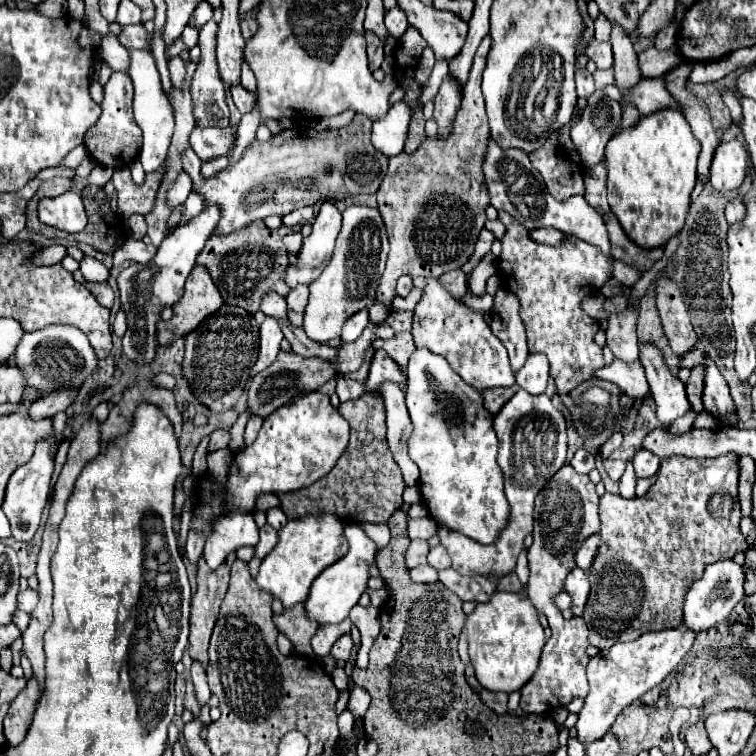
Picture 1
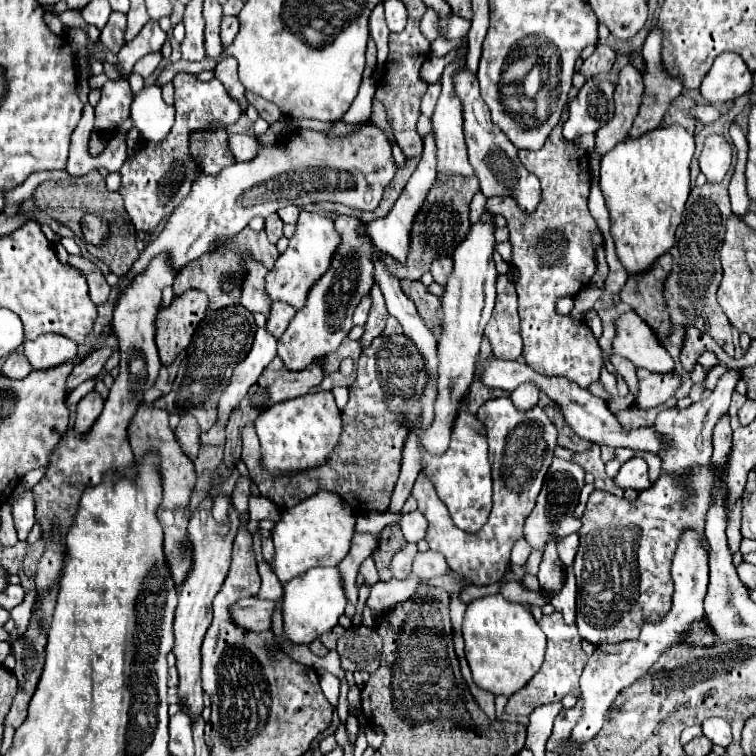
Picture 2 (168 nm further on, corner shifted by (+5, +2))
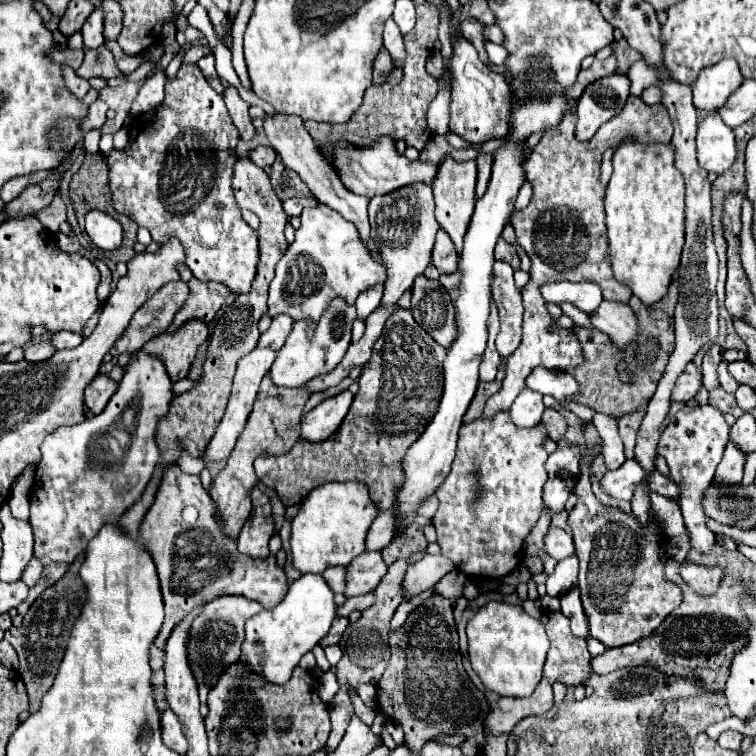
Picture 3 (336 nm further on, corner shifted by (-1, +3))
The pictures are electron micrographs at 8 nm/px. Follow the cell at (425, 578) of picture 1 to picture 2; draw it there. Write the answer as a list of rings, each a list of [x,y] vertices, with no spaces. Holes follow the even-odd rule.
[[[410,575],[406,581],[388,581],[388,583],[378,583],[370,589],[370,595],[366,599],[366,605],[374,611],[382,611],[382,609],[388,609],[396,603],[402,603],[406,601],[418,587],[420,579]]]

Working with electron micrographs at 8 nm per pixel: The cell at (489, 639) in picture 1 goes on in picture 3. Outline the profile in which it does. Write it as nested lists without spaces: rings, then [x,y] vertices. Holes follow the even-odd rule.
[[[488,600],[468,622],[466,634],[472,670],[488,690],[500,696],[530,696],[534,692],[550,648],[540,620],[526,614],[520,604]]]

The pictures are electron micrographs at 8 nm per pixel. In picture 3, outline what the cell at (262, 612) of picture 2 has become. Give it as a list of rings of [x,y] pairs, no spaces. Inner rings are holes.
[[[220,596],[206,604],[204,612],[194,620],[192,624],[192,634],[190,634],[190,666],[194,670],[196,682],[198,682],[198,692],[200,692],[200,702],[206,706],[206,696],[210,688],[216,684],[220,672],[236,662],[236,656],[240,656],[240,648],[244,642],[244,624],[248,618],[254,614],[262,612],[262,604],[248,600],[244,596]]]

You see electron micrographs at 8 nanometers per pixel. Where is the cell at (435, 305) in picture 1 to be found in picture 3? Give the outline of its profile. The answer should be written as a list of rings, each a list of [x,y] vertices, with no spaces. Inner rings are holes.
[[[534,368],[526,380],[530,390],[548,394],[558,402],[570,402],[580,394],[576,380],[564,370],[548,370],[548,368]]]

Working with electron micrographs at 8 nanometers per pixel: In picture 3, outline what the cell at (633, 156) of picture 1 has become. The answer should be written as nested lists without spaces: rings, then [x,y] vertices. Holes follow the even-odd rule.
[[[622,144],[612,156],[612,178],[606,188],[604,208],[614,276],[632,288],[644,304],[666,296],[670,278],[680,264],[684,246],[686,190],[684,176],[674,166],[672,144]]]

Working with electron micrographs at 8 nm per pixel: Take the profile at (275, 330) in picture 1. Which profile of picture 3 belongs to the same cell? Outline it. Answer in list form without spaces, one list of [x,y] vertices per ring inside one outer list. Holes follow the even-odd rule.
[[[256,348],[254,352],[250,352],[248,356],[244,356],[244,360],[238,362],[238,368],[236,368],[236,376],[234,376],[234,384],[232,384],[232,394],[230,394],[230,400],[228,400],[228,406],[226,406],[226,412],[224,412],[224,418],[220,420],[218,424],[218,430],[216,434],[212,436],[208,448],[206,448],[206,454],[212,458],[212,460],[222,460],[222,458],[228,458],[244,424],[246,424],[246,418],[252,410],[252,404],[256,400],[256,394],[258,394],[258,386],[264,378],[264,374],[270,370],[270,366],[274,364],[276,360],[276,350],[272,348]]]

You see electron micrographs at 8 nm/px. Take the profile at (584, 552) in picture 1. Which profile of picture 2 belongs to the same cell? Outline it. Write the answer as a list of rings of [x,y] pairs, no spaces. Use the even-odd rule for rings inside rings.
[[[572,533],[564,537],[562,541],[558,541],[558,555],[566,567],[572,565],[576,551],[578,551],[578,533]]]

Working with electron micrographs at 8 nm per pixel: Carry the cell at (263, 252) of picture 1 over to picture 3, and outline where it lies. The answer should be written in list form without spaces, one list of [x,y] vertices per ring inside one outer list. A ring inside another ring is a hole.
[[[192,278],[188,282],[188,288],[190,288],[188,300],[184,302],[184,308],[180,308],[180,312],[176,314],[176,320],[170,326],[170,332],[192,318],[200,318],[204,322],[210,322],[216,316],[216,312],[224,306],[226,298],[232,294],[224,284],[202,282],[196,278]]]

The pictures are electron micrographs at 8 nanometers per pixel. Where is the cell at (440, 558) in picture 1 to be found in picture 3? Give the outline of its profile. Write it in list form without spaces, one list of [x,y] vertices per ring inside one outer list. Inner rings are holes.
[[[424,554],[422,560],[418,560],[416,564],[412,564],[406,570],[404,576],[404,592],[410,594],[418,594],[422,590],[432,588],[440,578],[444,578],[450,570],[454,570],[452,560],[448,560],[442,554]]]

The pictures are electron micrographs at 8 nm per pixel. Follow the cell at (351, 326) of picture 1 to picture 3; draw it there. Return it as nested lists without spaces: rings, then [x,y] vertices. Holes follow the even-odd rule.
[[[376,284],[368,290],[364,290],[358,298],[356,298],[356,308],[358,308],[358,318],[360,320],[366,320],[378,306],[380,306],[380,300],[382,300],[382,290],[384,286],[382,284]]]

